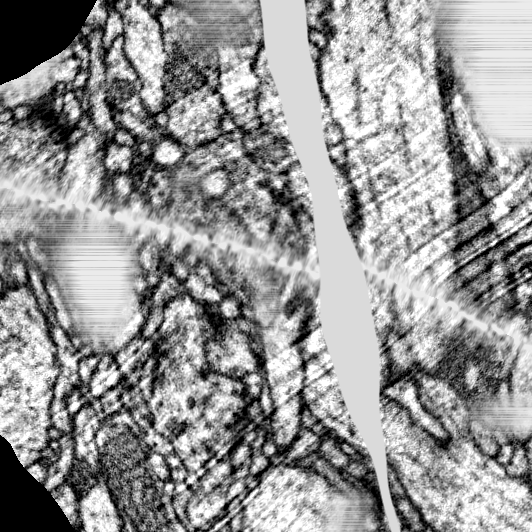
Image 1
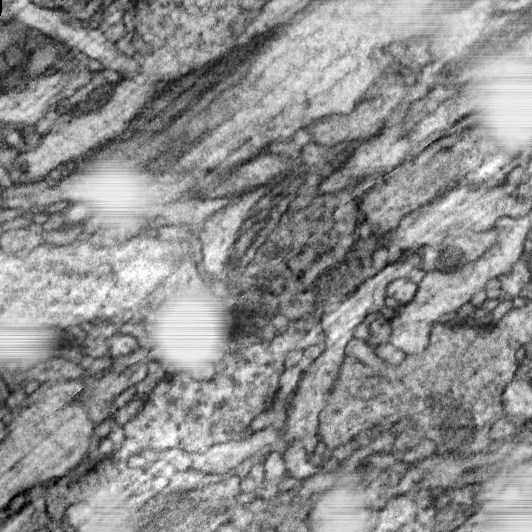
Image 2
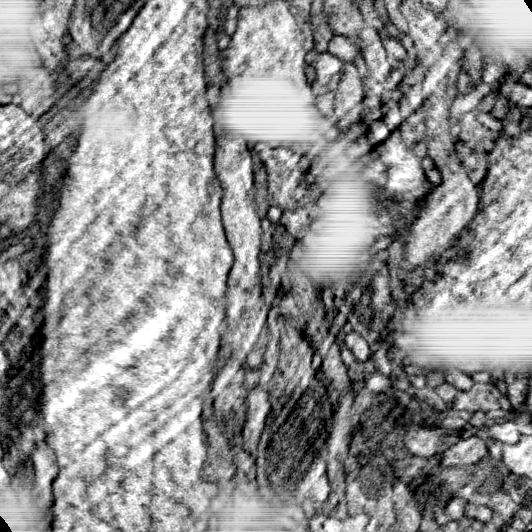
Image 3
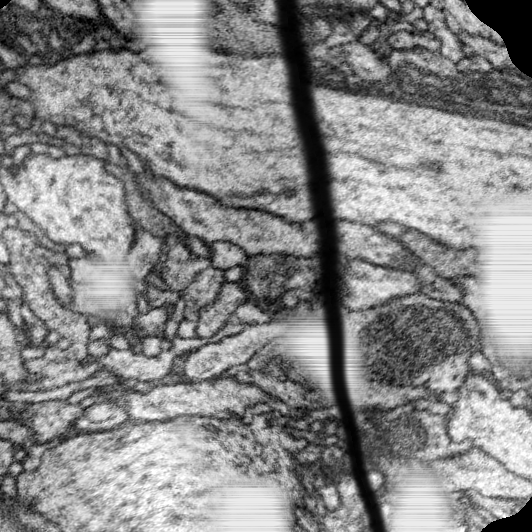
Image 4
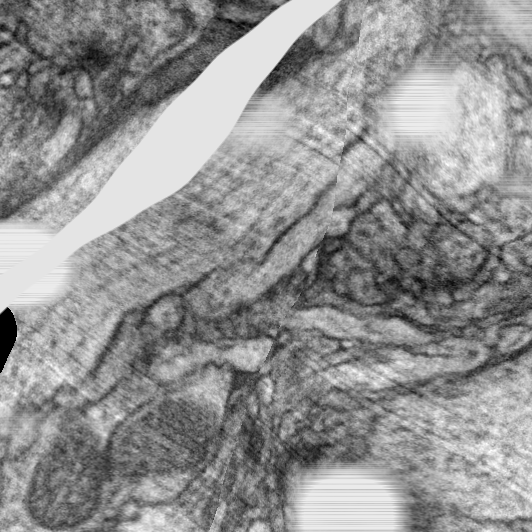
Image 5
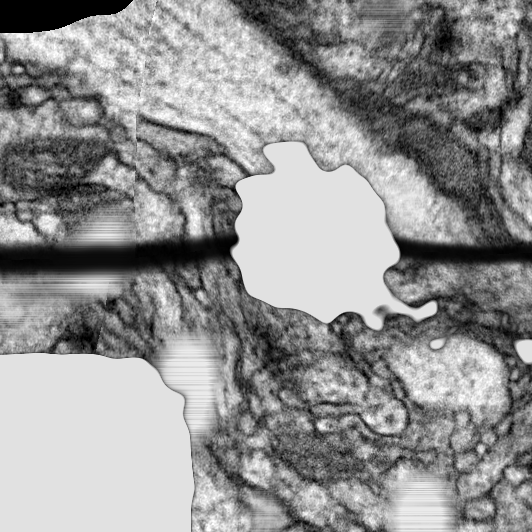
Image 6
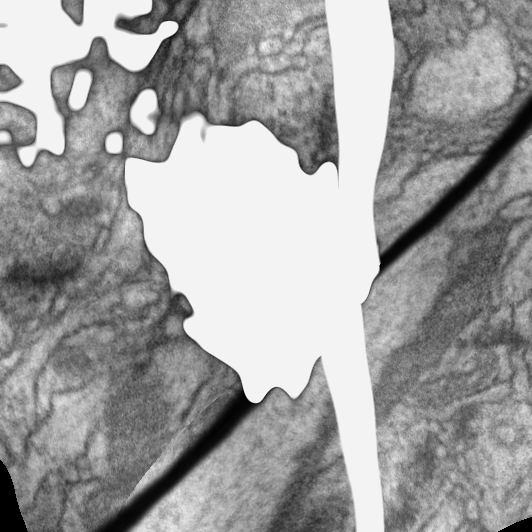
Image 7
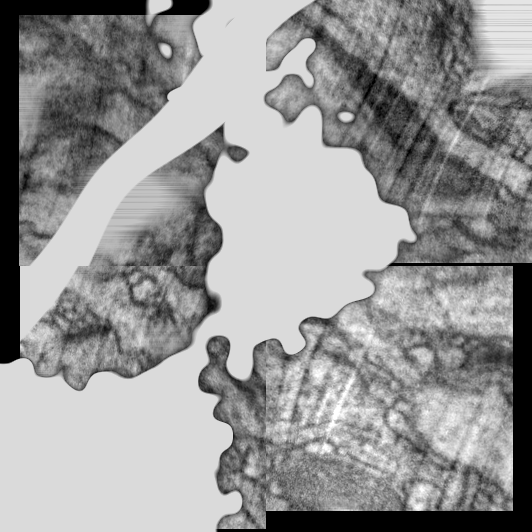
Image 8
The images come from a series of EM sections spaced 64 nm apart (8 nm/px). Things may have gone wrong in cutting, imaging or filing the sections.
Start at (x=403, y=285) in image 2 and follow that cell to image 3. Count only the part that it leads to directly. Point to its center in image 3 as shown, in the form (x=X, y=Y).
(x=359, y=344)

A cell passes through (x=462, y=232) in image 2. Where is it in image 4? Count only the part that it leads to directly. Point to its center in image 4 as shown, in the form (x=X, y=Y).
(x=529, y=450)

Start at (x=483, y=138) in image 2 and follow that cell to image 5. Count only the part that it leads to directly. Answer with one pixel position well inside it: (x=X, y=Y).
(x=181, y=435)

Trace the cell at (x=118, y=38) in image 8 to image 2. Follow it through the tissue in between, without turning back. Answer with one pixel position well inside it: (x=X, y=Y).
(x=414, y=53)

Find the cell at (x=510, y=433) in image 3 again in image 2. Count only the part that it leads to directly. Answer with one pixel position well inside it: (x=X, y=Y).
(x=518, y=400)

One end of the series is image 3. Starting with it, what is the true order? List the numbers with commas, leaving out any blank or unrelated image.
3, 4, 5, 6, 7, 1, 8, 2

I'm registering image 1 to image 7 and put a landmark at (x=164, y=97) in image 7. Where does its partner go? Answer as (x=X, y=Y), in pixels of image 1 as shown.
(x=88, y=359)

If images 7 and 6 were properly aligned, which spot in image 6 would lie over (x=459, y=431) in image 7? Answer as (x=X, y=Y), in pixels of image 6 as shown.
(x=442, y=29)

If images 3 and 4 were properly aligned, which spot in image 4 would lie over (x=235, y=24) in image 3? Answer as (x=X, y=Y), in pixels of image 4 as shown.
(x=51, y=155)

